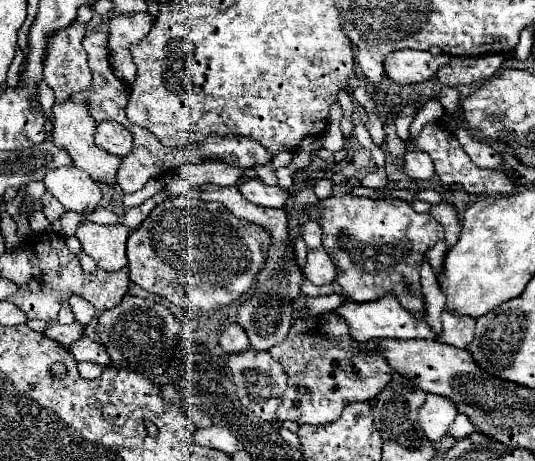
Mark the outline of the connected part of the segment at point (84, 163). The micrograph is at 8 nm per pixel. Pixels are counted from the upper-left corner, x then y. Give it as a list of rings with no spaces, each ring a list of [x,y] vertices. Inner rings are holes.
[[[66,100],[62,104],[54,104],[54,142],[56,142],[56,146],[66,148],[74,160],[74,166],[88,172],[92,176],[92,180],[96,180],[100,184],[116,186],[118,184],[116,170],[120,166],[120,156],[108,154],[106,150],[96,146],[94,134],[96,134],[96,122],[88,116],[88,110],[84,104],[74,104],[70,100]]]

